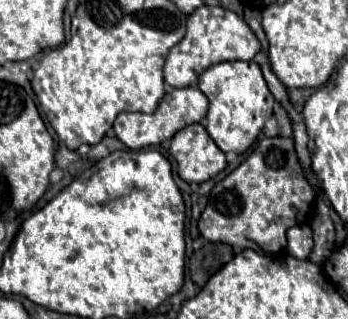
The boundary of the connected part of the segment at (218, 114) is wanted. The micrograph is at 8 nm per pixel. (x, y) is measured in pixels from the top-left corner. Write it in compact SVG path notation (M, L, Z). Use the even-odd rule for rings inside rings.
M224 61L208 67L200 75L200 91L208 97L210 109L206 115L206 129L216 145L228 153L244 153L258 139L266 117L272 117L274 97L254 61ZM268 113L268 115L266 115Z

